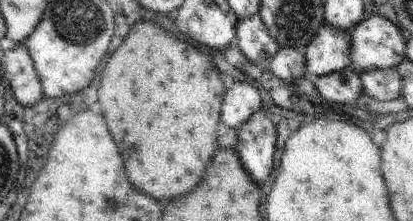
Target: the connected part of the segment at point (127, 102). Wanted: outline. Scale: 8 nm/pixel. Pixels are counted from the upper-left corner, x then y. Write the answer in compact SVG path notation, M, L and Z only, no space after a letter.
M143 21L137 23L123 45L109 59L103 71L99 103L103 107L109 131L119 147L121 155L127 155L125 169L135 189L151 193L153 199L179 199L193 191L203 179L203 171L209 167L217 153L217 125L219 109L223 105L223 81L211 61L193 45L169 37L161 27Z

